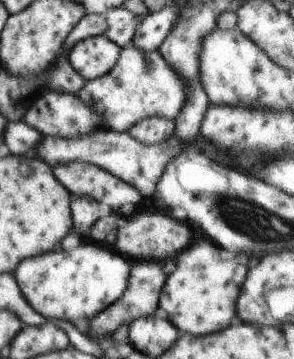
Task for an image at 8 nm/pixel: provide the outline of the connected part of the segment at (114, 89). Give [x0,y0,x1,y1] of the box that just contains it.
[75,44,187,133]

